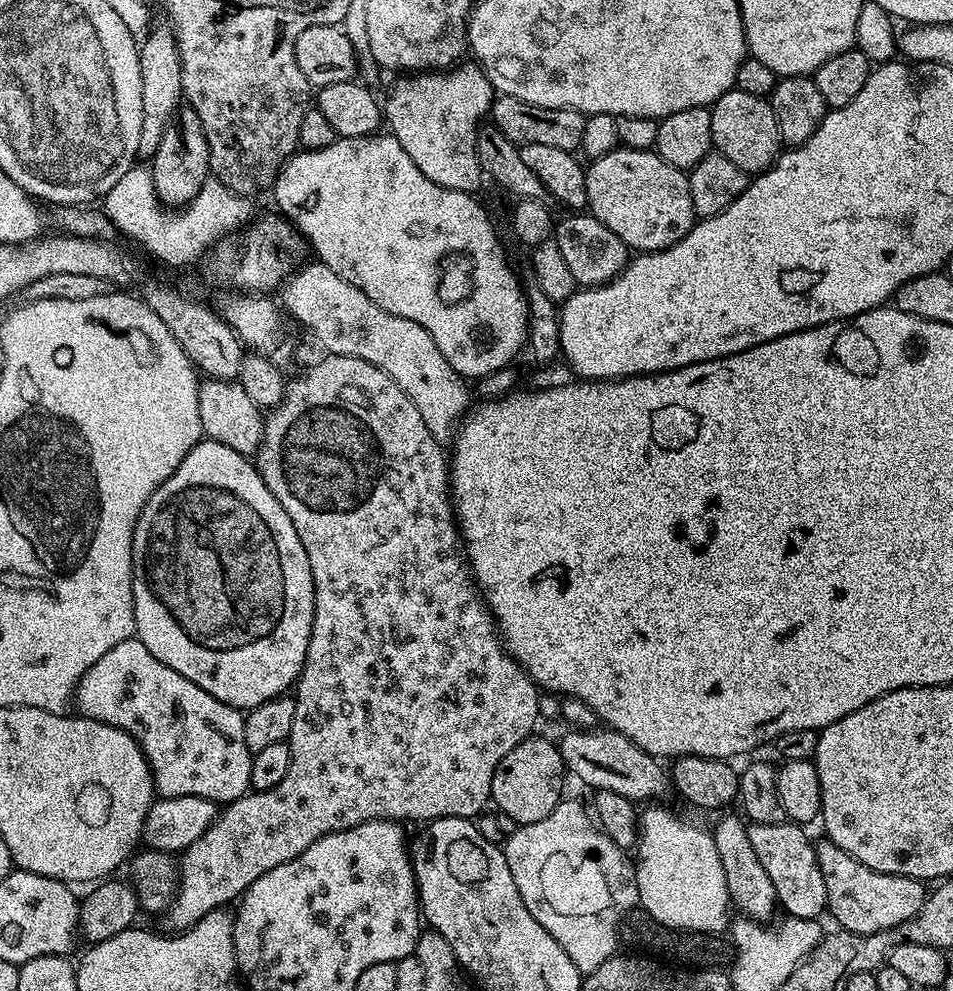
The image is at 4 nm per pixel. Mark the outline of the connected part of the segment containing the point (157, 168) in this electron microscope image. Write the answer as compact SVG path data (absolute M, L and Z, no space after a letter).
M181 107L172 117L166 134L162 134L162 142L158 142L158 150L150 157L150 171L161 204L172 210L189 204L210 179L210 150L202 122L198 122L198 114L193 108Z

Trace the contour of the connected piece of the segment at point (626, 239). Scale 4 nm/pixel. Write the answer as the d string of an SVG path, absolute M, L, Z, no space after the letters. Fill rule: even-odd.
M618 146L610 154L595 157L587 165L587 211L610 226L618 238L637 253L661 252L674 246L692 229L698 217L690 202L688 177L670 166L654 150L634 150Z

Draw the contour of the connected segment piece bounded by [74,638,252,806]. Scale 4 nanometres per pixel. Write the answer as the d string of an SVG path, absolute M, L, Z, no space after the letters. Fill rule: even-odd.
M138 639L118 642L114 650L106 650L106 654L82 674L76 683L74 708L79 715L129 732L136 739L152 768L152 782L160 796L206 798L223 806L247 796L251 789L252 751L246 746L244 712L226 702L218 702L214 694L206 694L202 686L178 674L178 670L170 670L170 666L158 662Z

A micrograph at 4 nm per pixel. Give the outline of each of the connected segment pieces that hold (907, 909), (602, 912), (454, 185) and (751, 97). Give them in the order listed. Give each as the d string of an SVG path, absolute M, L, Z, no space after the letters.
M824 838L821 841L816 844L816 857L822 879L826 882L826 912L840 923L837 925L843 931L854 934L889 932L892 928L901 927L914 918L918 910L922 910L926 895L925 881L870 870L870 866L862 866L858 858L846 854L846 850L834 846L831 840Z
M561 799L559 806L546 814L542 822L520 825L520 829L507 837L502 845L510 874L514 874L514 886L518 886L518 894L522 894L526 910L542 922L546 934L550 934L550 938L570 954L570 962L574 962L582 974L598 970L602 962L617 955L620 919L638 904L636 869L629 853L610 842L608 835L600 831L589 809L585 808L576 800Z
M472 62L463 64L447 70L420 70L415 74L401 75L401 80L389 90L388 101L383 101L382 116L387 127L388 124L392 127L389 128L391 135L395 136L402 150L410 154L410 162L414 162L430 182L438 182L438 186L446 186L450 190L475 193L482 181L476 153L476 129L483 121L480 119L491 113L494 89L488 75L479 66Z
M732 88L711 105L710 111L710 130L715 151L730 158L734 166L750 174L759 174L776 163L782 151L782 141L778 134L778 118L774 118L772 105L765 97Z

